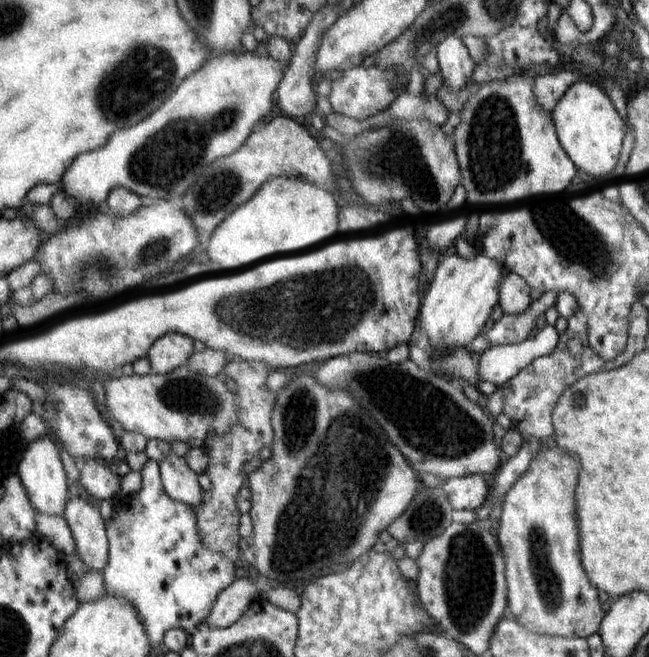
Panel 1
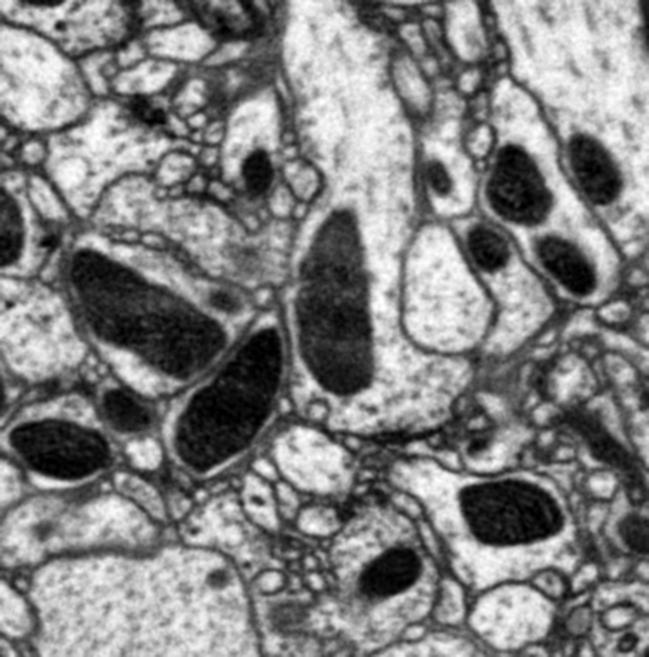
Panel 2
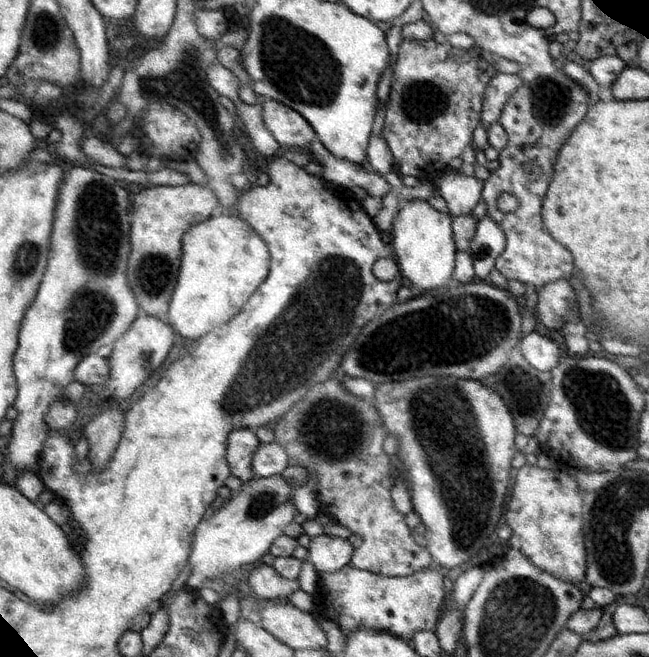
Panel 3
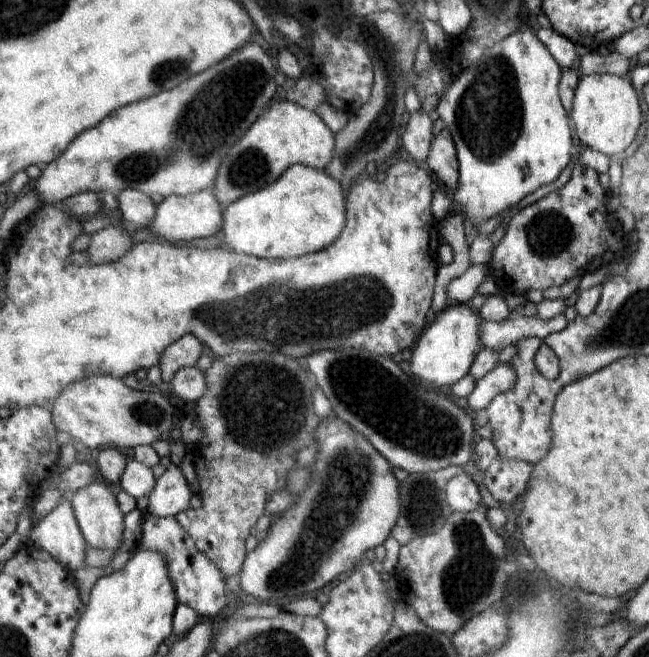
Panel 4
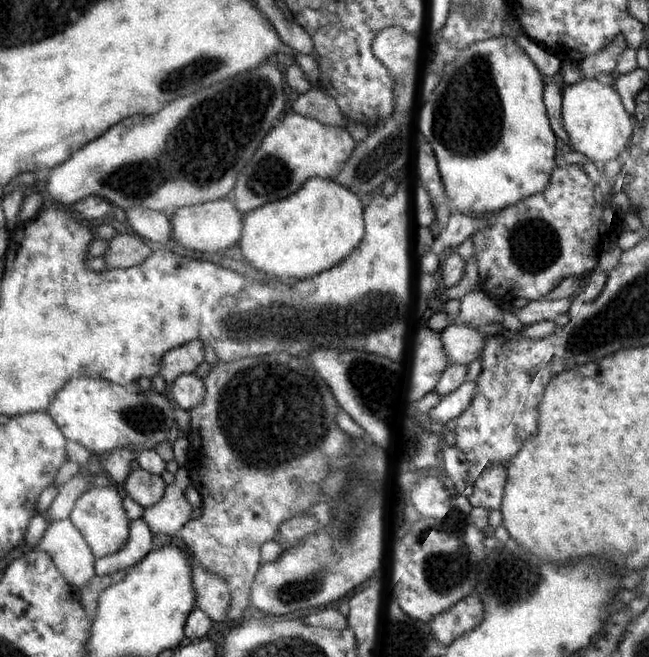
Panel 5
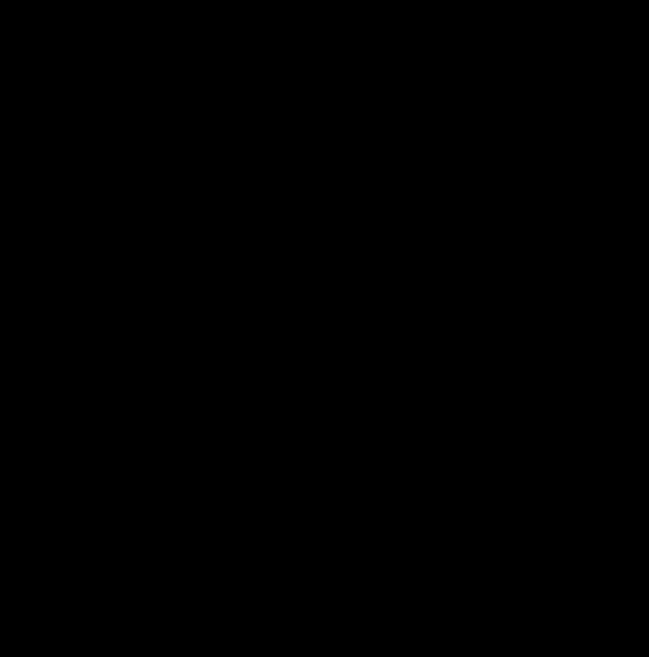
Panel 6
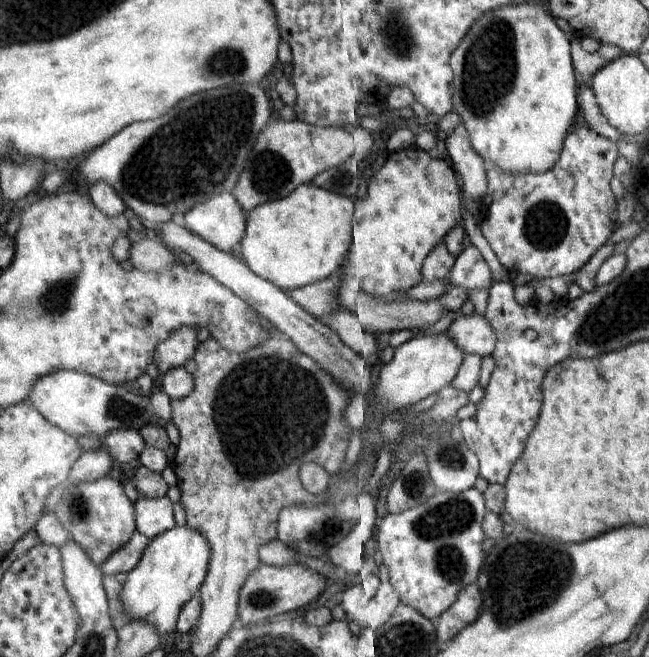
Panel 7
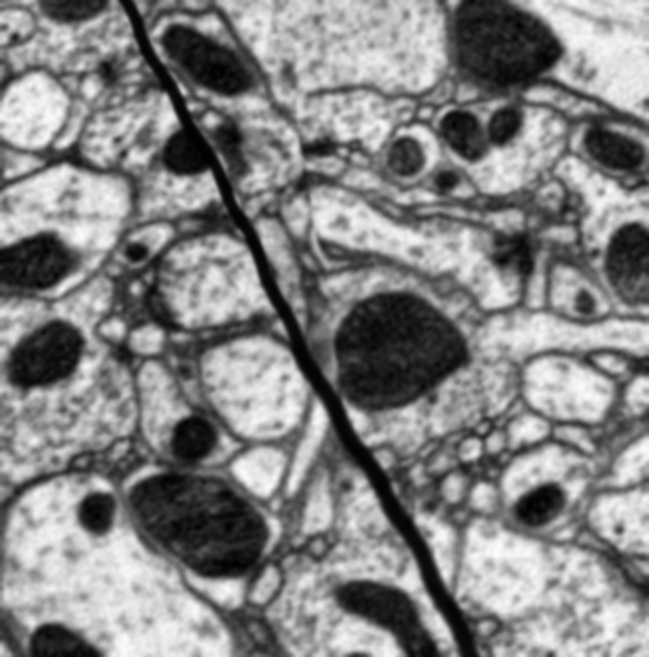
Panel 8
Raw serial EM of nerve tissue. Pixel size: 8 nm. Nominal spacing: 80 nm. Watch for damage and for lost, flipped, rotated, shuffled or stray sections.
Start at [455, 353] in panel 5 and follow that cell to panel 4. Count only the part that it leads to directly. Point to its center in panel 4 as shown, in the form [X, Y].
[497, 335]

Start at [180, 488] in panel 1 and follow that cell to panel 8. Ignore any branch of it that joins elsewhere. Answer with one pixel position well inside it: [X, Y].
[530, 426]

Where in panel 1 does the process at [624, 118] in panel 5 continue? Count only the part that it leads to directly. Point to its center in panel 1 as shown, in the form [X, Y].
[588, 127]

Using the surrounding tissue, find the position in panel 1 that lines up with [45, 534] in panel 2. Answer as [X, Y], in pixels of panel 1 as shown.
[555, 580]

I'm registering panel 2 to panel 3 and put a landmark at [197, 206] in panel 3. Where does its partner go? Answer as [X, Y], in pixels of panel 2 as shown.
[501, 339]

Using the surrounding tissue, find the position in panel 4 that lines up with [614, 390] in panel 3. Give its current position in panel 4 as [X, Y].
[491, 573]

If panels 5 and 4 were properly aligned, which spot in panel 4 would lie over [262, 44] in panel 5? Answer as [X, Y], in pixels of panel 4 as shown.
[252, 33]

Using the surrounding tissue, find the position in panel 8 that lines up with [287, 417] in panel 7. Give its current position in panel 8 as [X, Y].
[393, 333]

